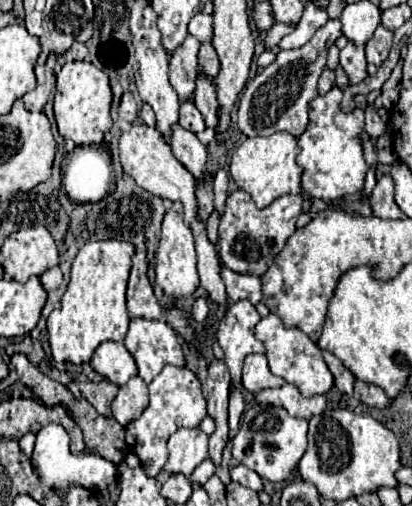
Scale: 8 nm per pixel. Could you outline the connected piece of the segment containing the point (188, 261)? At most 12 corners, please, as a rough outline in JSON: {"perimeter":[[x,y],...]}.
{"perimeter":[[179,202],[167,210],[157,284],[191,296],[199,286],[195,238]]}

